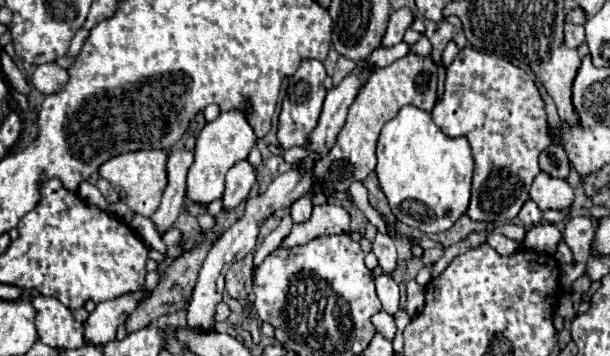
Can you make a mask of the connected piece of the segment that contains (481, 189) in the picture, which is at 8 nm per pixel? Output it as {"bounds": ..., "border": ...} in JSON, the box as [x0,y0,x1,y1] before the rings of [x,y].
{"bounds":[432,47,552,223],"border":[[[464,47],[452,65],[446,69],[444,81],[444,95],[438,99],[436,107],[432,109],[434,123],[450,137],[464,135],[470,141],[472,155],[474,155],[474,179],[472,179],[472,199],[466,215],[474,221],[490,221],[490,223],[506,223],[516,217],[522,205],[530,199],[528,191],[532,179],[540,173],[538,155],[552,145],[552,129],[548,125],[548,117],[544,111],[544,99],[530,79],[526,71],[512,65],[510,61],[494,55],[482,53],[474,47]]]}

